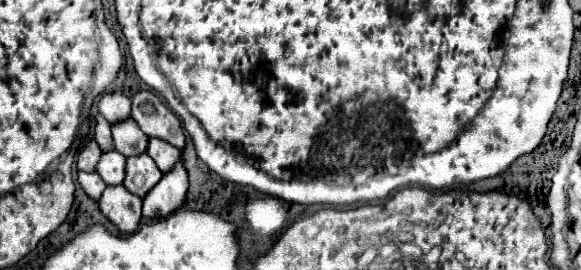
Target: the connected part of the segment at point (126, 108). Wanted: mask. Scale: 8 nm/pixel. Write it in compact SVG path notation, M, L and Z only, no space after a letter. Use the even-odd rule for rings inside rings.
M106 93L98 103L100 115L112 125L116 121L124 121L130 117L130 99L122 93Z

